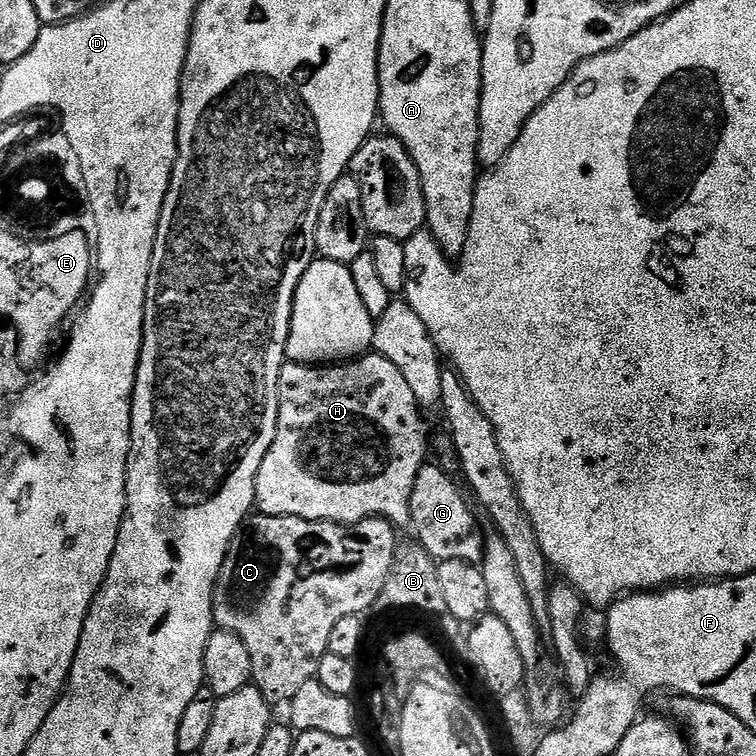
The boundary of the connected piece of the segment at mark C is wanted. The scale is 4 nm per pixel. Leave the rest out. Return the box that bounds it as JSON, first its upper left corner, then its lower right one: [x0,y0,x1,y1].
[212,515,398,705]

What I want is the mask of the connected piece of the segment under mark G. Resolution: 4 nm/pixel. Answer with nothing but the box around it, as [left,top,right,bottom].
[410,462,484,565]

